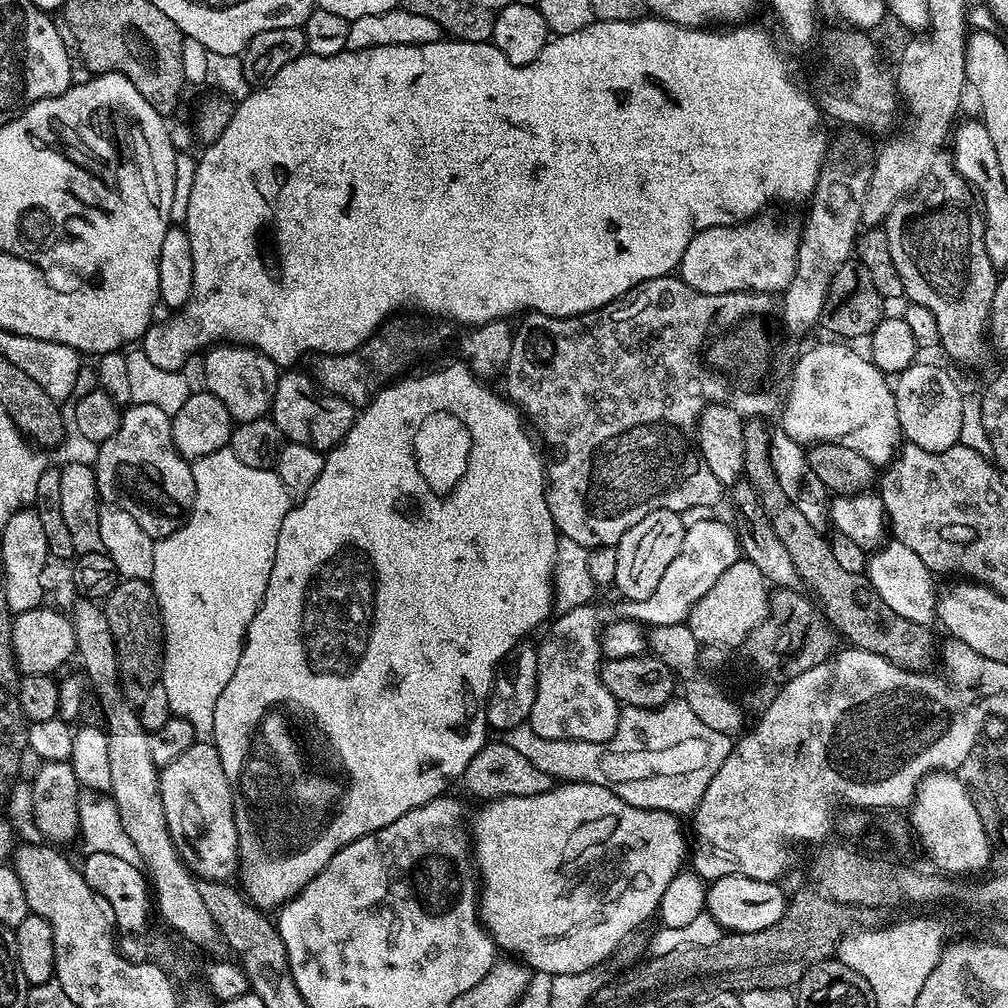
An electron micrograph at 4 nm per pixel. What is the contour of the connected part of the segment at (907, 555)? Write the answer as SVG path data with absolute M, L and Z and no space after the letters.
M885 543L879 550L871 553L866 575L882 602L886 602L886 606L890 606L890 610L894 610L896 614L902 614L902 618L927 625L937 619L938 591L936 592L936 584L932 581L935 580L934 574L928 569L926 562L922 562L922 558L918 558L918 554L910 550L910 546Z

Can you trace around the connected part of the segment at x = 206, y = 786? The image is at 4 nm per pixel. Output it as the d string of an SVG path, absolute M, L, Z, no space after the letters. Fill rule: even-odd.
M194 743L190 750L186 750L186 754L174 758L170 766L163 768L160 772L160 801L166 814L168 833L180 859L203 880L231 881L238 872L238 830L234 822L232 789L226 778L226 770L222 770L222 758L218 758L215 744Z

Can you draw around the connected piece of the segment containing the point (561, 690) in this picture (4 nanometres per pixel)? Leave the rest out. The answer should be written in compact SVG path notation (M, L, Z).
M591 607L575 608L569 612L559 613L547 625L548 633L544 641L539 641L536 657L538 658L538 686L534 694L532 713L527 723L532 725L536 734L542 734L544 740L577 740L587 744L604 744L614 734L620 717L621 705L602 686L600 665L602 653L598 647L598 624L592 621Z

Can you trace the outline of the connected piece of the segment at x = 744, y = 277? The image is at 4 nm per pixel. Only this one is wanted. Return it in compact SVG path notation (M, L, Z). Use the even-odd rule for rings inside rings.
M760 214L739 224L719 224L716 228L707 228L693 235L690 246L680 259L678 275L694 290L702 294L726 294L727 292L764 292L783 293L794 278L795 264L798 262L801 229L792 224L775 224Z

